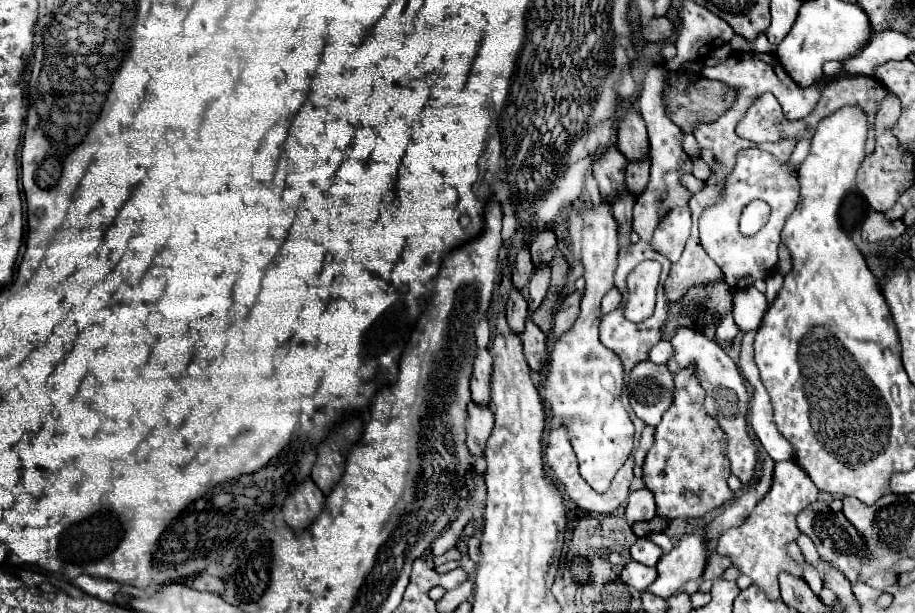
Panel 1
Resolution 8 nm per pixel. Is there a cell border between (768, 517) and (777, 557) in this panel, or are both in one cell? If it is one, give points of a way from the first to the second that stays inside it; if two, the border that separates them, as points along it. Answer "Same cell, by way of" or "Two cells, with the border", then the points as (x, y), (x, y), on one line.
Same cell, by way of (775, 536)

